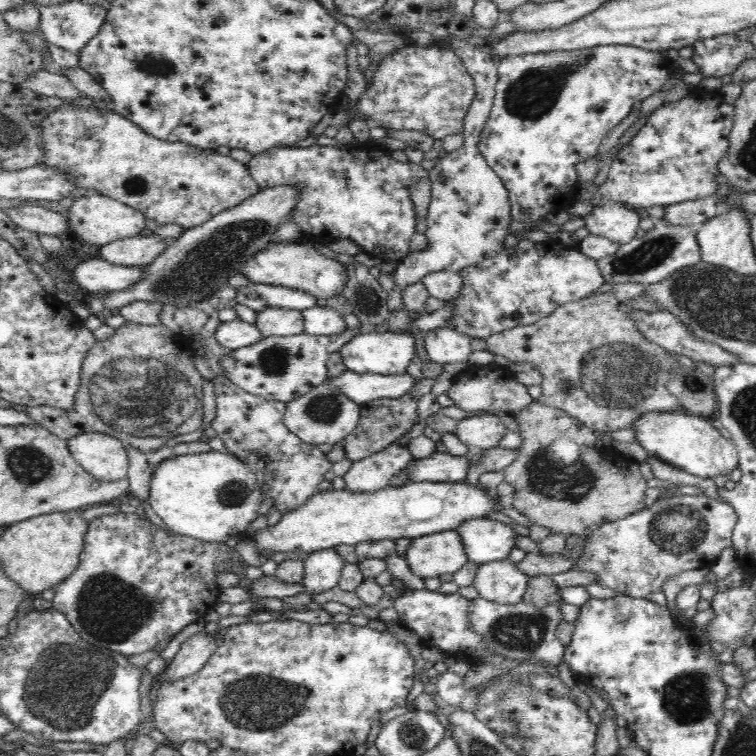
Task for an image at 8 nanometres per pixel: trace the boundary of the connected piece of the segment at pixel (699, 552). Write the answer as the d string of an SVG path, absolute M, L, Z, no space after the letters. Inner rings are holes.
M685 494L657 499L651 506L635 510L624 518L607 522L594 530L584 539L583 555L571 569L576 572L592 572L597 578L594 584L612 588L634 598L645 599L650 592L662 591L668 578L680 572L714 566L720 553L732 545L731 534L736 519L732 505L718 496Z

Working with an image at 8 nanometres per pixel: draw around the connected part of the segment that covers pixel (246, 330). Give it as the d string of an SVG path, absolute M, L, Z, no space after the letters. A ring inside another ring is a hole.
M237 318L230 322L221 322L213 337L228 349L239 349L253 345L264 336L256 325Z

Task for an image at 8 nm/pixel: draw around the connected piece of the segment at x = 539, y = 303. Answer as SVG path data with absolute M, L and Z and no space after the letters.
M520 240L516 246L508 248L504 246L499 253L490 258L484 258L477 265L464 267L458 273L464 286L458 292L458 296L451 301L454 303L454 310L445 326L465 333L471 338L484 339L491 334L498 334L515 326L534 324L550 316L554 310L560 309L560 306L568 302L587 298L605 283L597 260L586 256L580 248L568 247L555 240L542 243Z

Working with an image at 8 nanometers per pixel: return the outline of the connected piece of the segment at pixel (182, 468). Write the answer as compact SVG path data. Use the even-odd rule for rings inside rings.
M211 450L164 459L153 470L149 505L175 533L206 542L226 542L256 520L262 503L261 485L248 465L234 455Z

